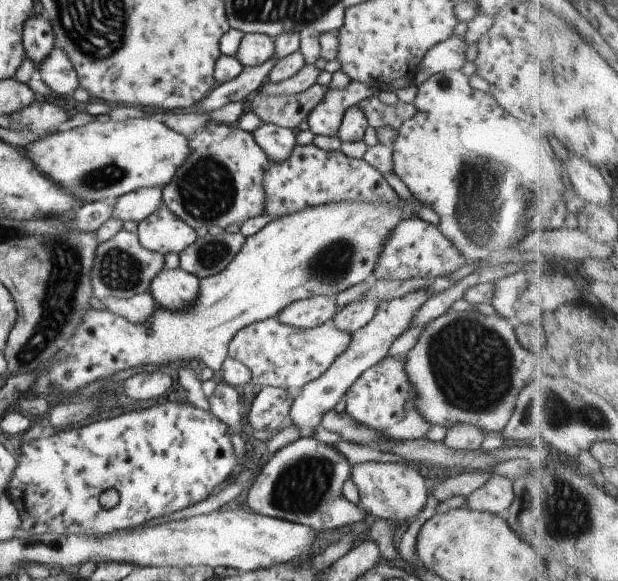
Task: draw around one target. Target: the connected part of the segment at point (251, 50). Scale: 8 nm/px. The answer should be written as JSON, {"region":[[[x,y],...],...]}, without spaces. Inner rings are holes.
{"region":[[[246,34],[235,55],[237,62],[243,64],[243,68],[265,64],[273,55],[275,40],[276,38],[271,38],[267,34]]]}

